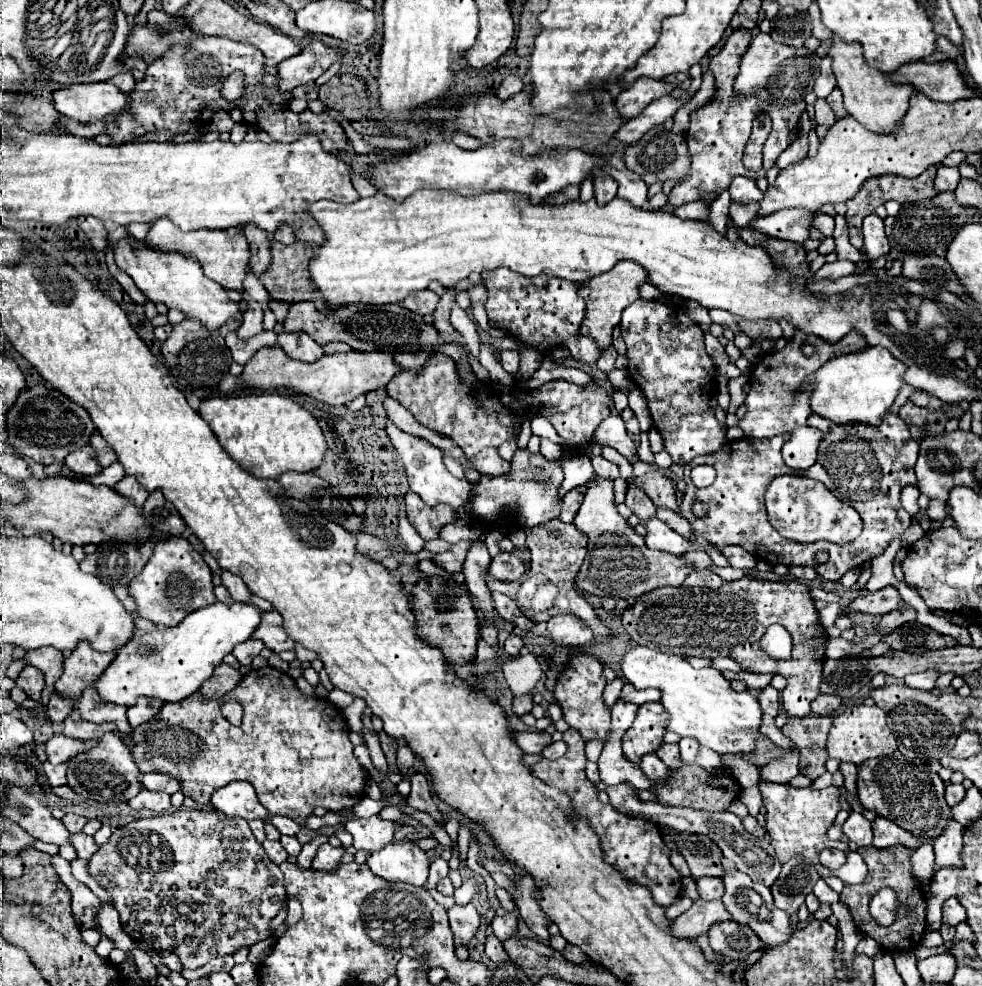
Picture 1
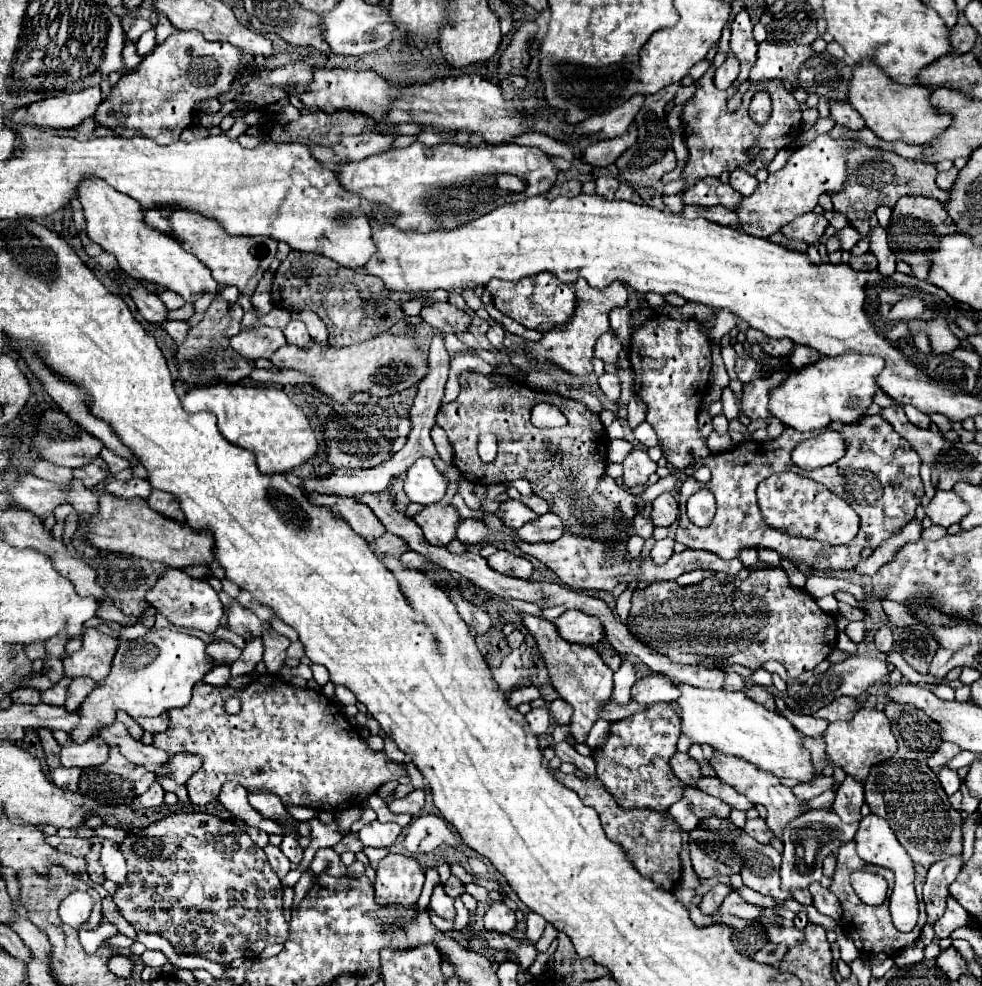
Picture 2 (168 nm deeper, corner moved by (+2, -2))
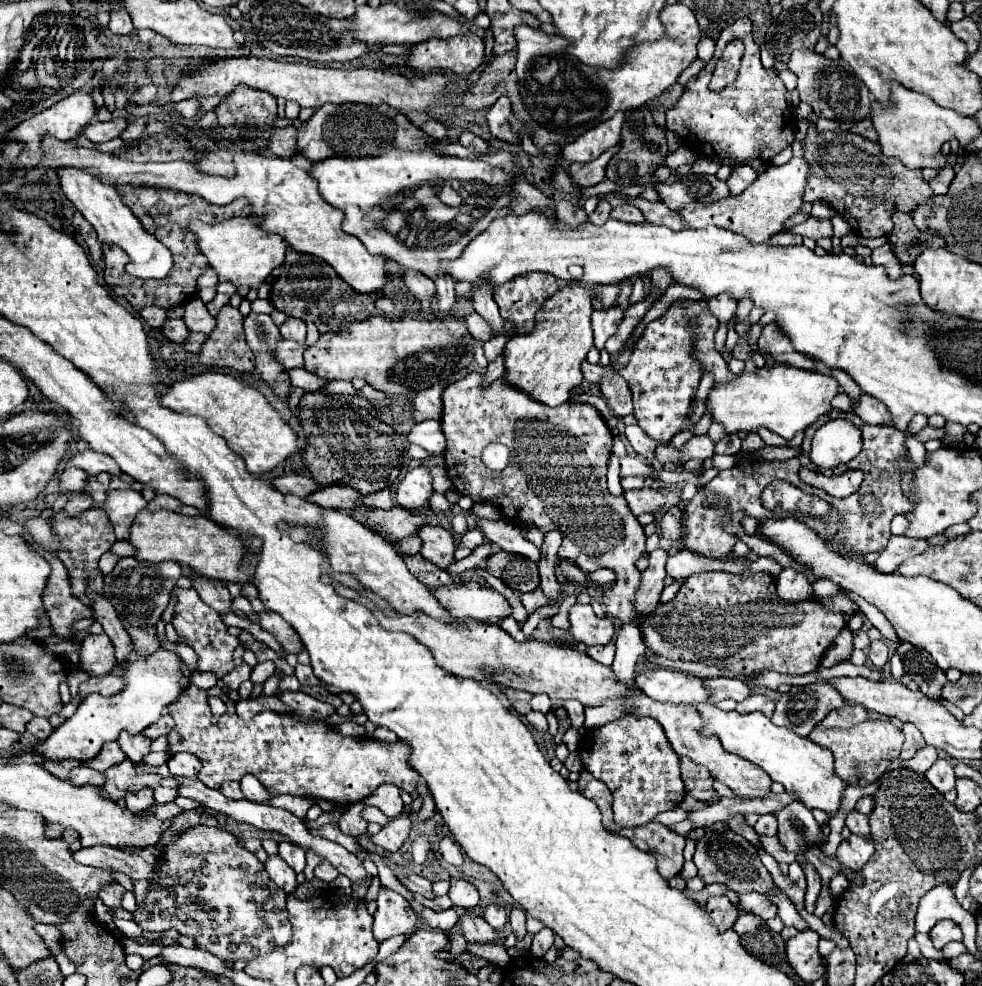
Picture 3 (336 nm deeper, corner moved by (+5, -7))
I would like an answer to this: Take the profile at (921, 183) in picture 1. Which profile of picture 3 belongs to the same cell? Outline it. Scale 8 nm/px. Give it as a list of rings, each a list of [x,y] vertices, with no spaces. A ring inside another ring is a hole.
[[[810,123],[804,143],[804,159],[810,163],[804,199],[810,203],[824,201],[832,205],[832,209],[842,215],[858,235],[880,237],[890,233],[890,217],[894,211],[912,211],[932,197],[928,181],[922,177],[922,169],[904,167],[900,159],[886,157],[878,143],[860,135],[852,135],[850,131],[818,133],[814,123]]]

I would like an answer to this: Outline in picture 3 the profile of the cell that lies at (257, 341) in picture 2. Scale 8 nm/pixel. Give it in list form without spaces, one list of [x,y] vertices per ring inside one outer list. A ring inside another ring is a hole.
[[[280,341],[276,343],[274,349],[274,359],[280,361],[280,365],[284,365],[284,369],[294,369],[294,367],[302,367],[302,353],[304,353],[306,345],[298,345],[294,341]]]

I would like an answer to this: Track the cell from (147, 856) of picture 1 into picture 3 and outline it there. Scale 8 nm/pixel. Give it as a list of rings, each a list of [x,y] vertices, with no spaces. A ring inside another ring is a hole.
[[[196,825],[182,831],[162,853],[164,855],[158,859],[160,871],[172,875],[176,883],[172,887],[156,887],[156,883],[150,883],[142,905],[132,913],[132,919],[142,929],[156,933],[176,929],[180,935],[192,937],[198,949],[208,951],[222,961],[252,961],[268,955],[268,951],[286,947],[292,941],[292,929],[286,915],[286,893],[268,877],[262,861],[244,849],[232,833],[218,827]]]

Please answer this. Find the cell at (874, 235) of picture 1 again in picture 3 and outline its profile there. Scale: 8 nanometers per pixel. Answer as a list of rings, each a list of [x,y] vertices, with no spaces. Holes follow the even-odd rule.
[[[888,243],[872,249],[872,255],[870,255],[870,257],[872,257],[872,263],[874,263],[874,265],[882,265],[882,267],[886,269],[886,275],[888,275],[890,279],[898,279],[898,277],[902,275],[902,271],[900,271],[900,261],[894,257],[894,253],[892,253],[892,249],[890,249]]]

